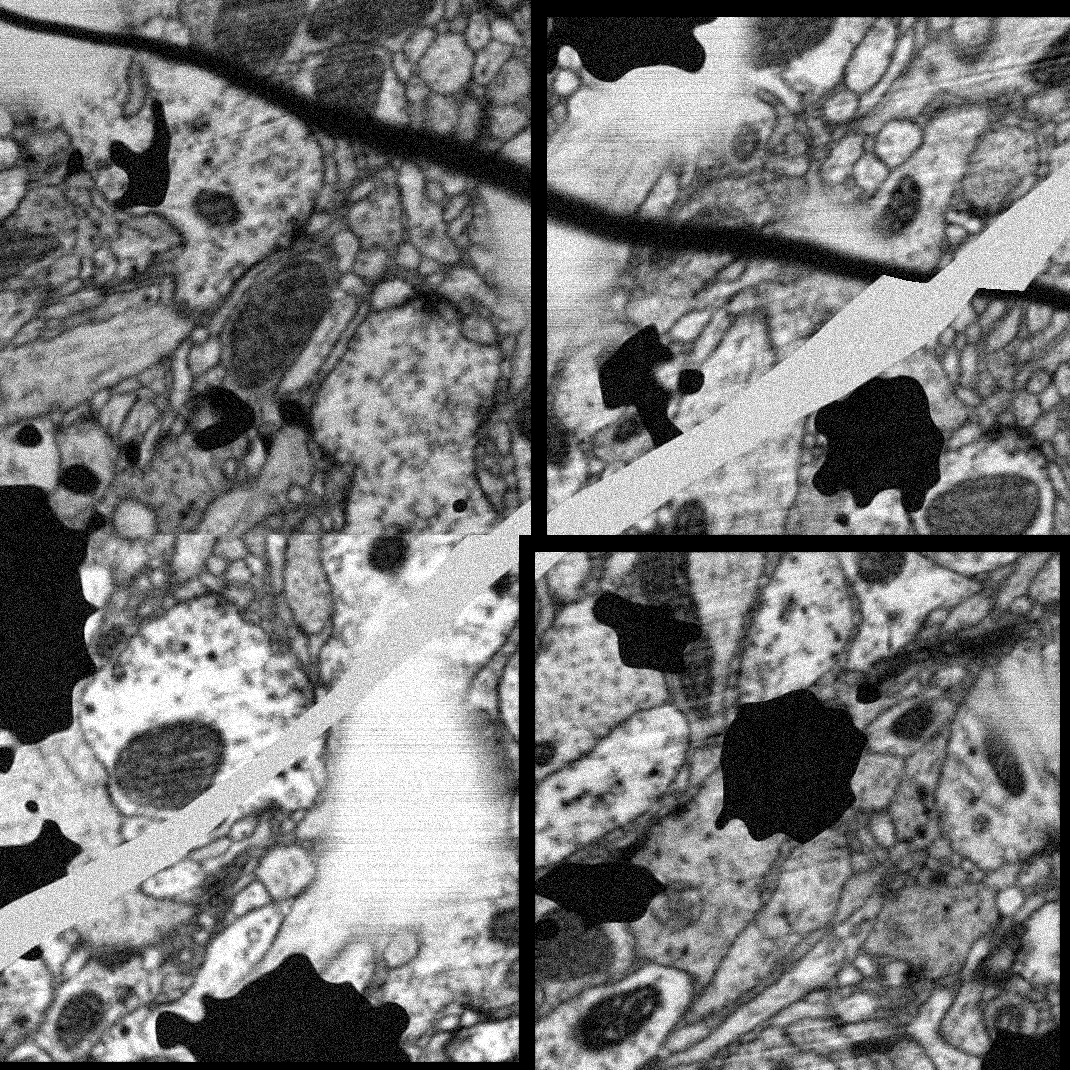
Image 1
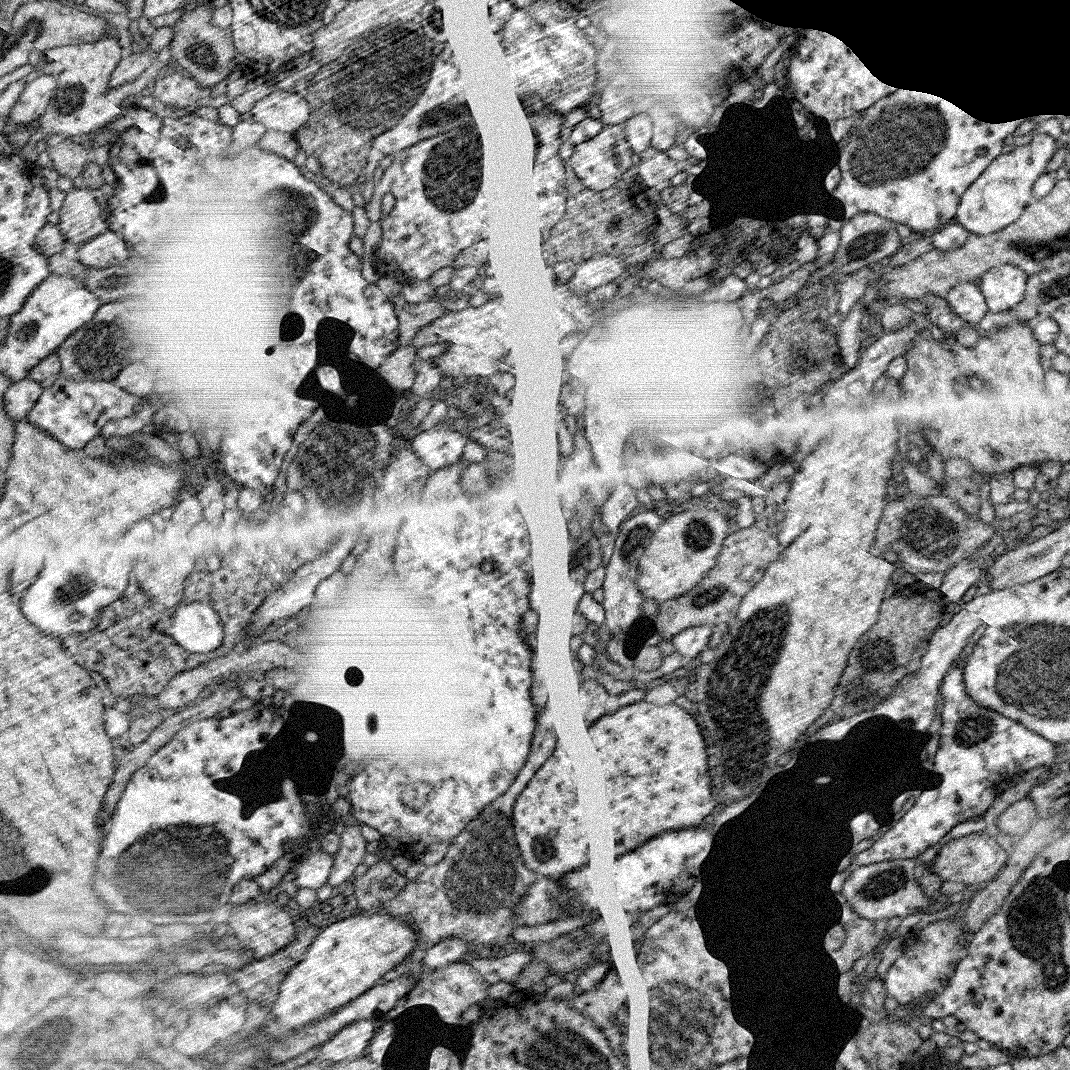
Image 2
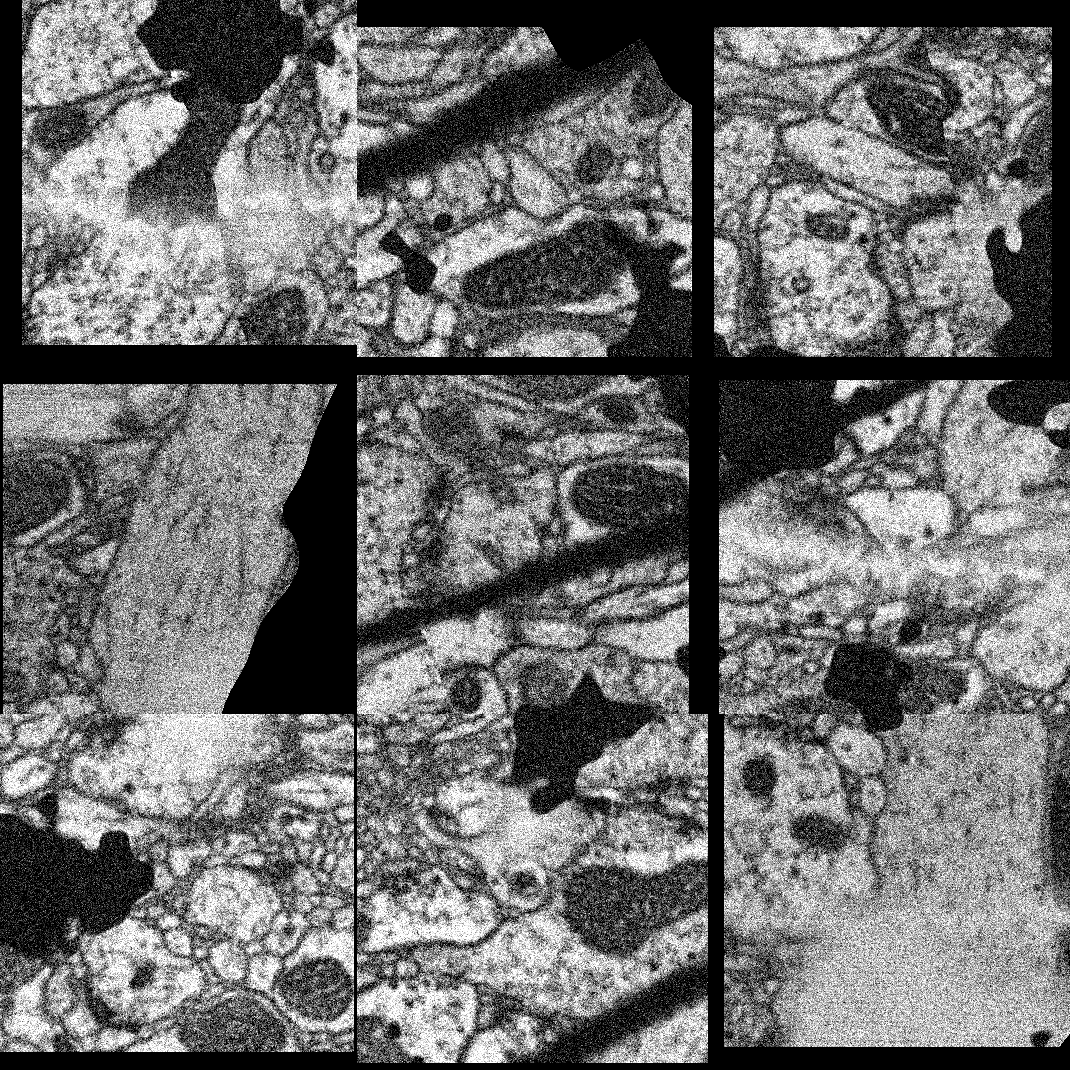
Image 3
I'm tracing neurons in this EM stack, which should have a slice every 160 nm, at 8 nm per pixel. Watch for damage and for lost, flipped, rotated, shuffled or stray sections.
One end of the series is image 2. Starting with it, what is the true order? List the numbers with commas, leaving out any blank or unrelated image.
2, 1, 3

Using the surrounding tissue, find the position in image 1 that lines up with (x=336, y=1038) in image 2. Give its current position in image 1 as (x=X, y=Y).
(x=359, y=942)

